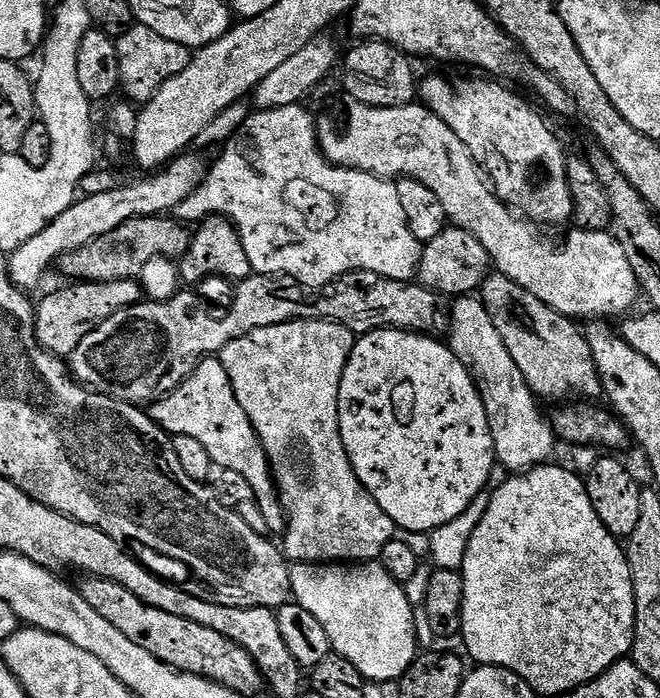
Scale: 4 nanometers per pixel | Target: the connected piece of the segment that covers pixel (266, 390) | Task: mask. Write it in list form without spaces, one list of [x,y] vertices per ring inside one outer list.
[[[291,320],[231,340],[218,354],[238,398],[238,406],[246,410],[246,418],[250,418],[272,464],[272,478],[284,507],[282,551],[289,561],[298,564],[376,562],[382,546],[398,532],[382,506],[374,502],[354,474],[340,433],[338,390],[356,341],[350,329],[329,320]]]

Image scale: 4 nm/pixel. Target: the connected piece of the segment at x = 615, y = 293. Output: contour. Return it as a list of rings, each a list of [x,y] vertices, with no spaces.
[[[355,102],[349,105],[344,129],[332,120],[321,119],[316,126],[320,151],[330,164],[357,168],[385,178],[417,180],[422,186],[430,186],[430,190],[438,194],[438,202],[442,202],[442,210],[446,210],[449,221],[482,242],[499,275],[518,282],[522,290],[530,290],[534,298],[542,298],[546,306],[564,316],[612,318],[608,316],[623,317],[633,311],[636,296],[638,300],[641,295],[640,283],[611,231],[572,230],[564,244],[555,244],[540,233],[543,231],[537,225],[521,218],[496,197],[462,138],[423,103],[393,108],[375,108]]]

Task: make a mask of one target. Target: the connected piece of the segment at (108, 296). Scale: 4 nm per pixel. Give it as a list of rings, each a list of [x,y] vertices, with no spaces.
[[[139,279],[114,280],[112,282],[72,282],[69,288],[60,288],[49,296],[35,301],[36,321],[34,330],[42,347],[50,354],[61,358],[71,357],[72,352],[106,318],[118,314],[118,310],[126,310],[130,306],[141,303],[142,289]]]

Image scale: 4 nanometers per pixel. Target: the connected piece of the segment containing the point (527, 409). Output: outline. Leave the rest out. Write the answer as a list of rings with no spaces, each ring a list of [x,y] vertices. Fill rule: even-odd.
[[[475,295],[457,296],[452,304],[452,353],[466,366],[476,381],[476,389],[488,415],[492,441],[496,447],[499,467],[509,468],[512,474],[528,471],[553,459],[552,451],[558,445],[558,437],[549,421],[540,413],[538,397],[528,389],[522,370],[510,358],[506,342],[494,330],[486,306]]]

